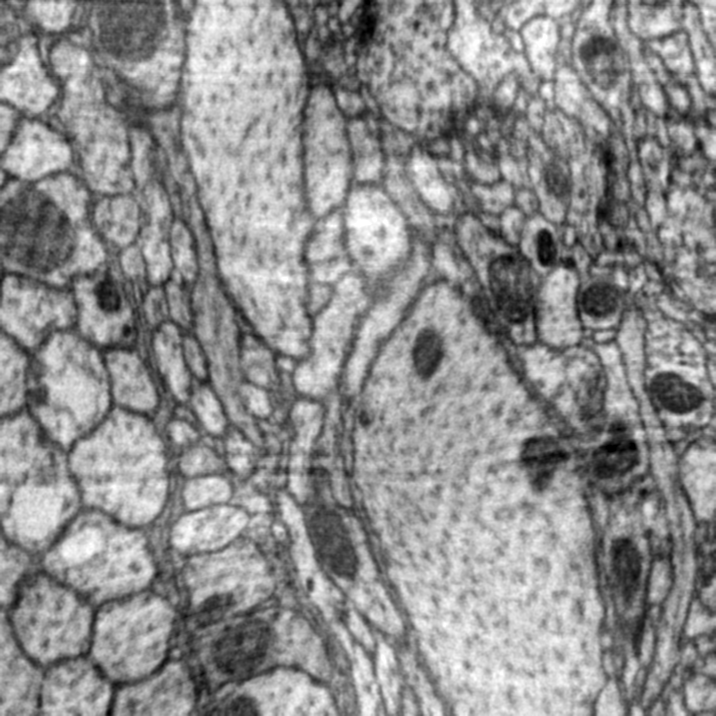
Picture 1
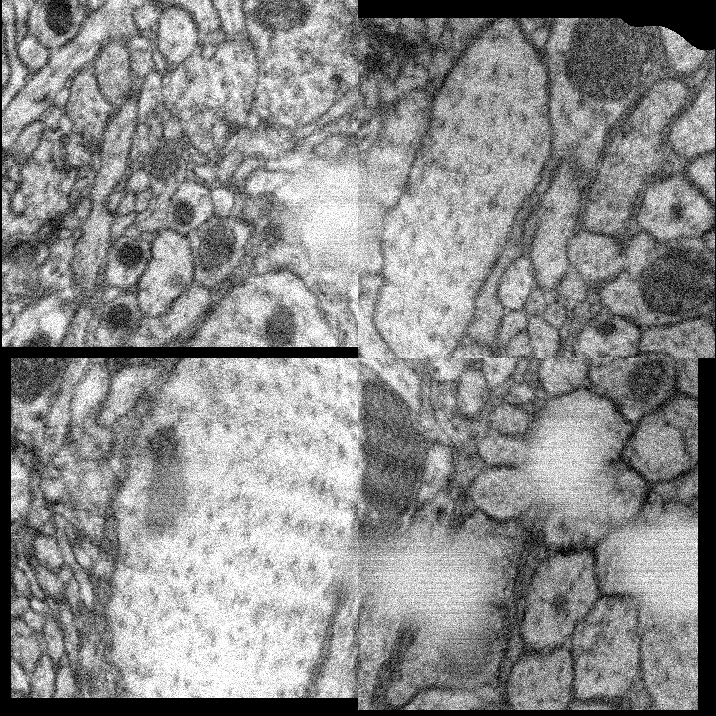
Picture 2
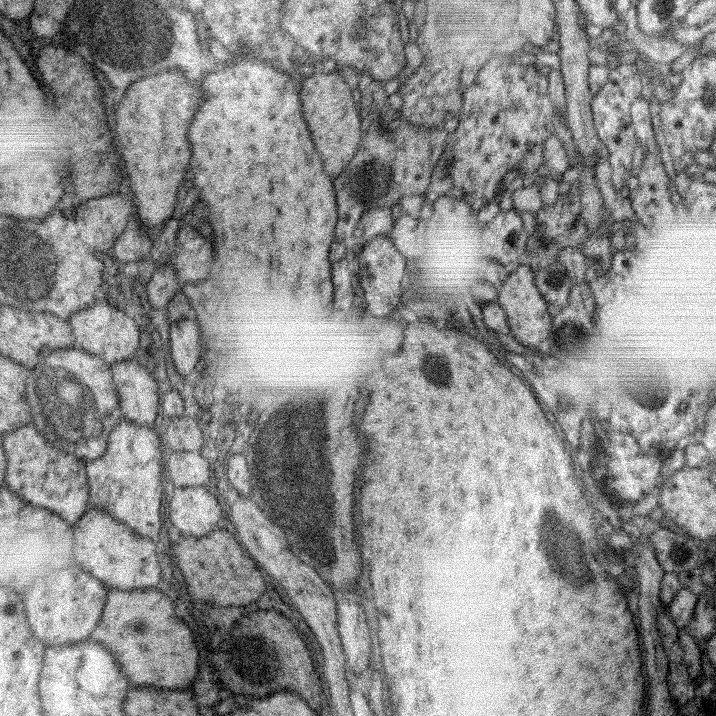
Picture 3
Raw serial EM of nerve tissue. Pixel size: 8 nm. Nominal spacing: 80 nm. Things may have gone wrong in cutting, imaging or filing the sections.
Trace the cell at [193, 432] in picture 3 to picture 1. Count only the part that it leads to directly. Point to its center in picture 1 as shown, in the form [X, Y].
[198, 461]

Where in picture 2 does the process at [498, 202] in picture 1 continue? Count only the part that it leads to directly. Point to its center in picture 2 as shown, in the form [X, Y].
[260, 181]

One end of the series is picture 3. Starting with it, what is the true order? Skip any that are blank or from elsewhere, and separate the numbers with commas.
3, 2, 1

